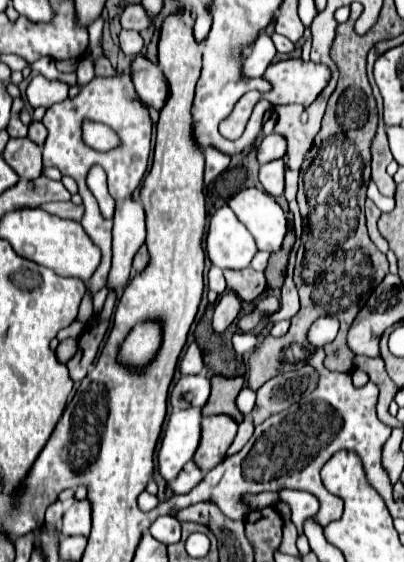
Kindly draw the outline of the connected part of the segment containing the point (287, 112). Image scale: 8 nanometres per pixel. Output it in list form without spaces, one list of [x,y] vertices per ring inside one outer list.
[[[328,81],[328,85],[324,87],[324,93],[320,93],[316,97],[316,101],[308,107],[300,107],[300,105],[276,107],[278,123],[274,127],[274,133],[284,135],[284,139],[288,141],[288,151],[286,151],[286,167],[288,169],[298,171],[298,167],[304,161],[304,153],[310,151],[308,147],[312,147],[314,135],[320,129],[326,101],[328,101],[330,93],[334,91],[334,87],[336,87],[336,83]]]

